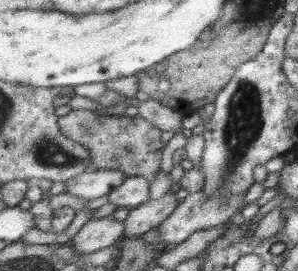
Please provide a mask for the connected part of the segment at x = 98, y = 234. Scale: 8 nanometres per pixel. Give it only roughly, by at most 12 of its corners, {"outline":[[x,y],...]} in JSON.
{"outline":[[111,216],[88,220],[72,249],[91,254],[119,243],[122,222]]}

